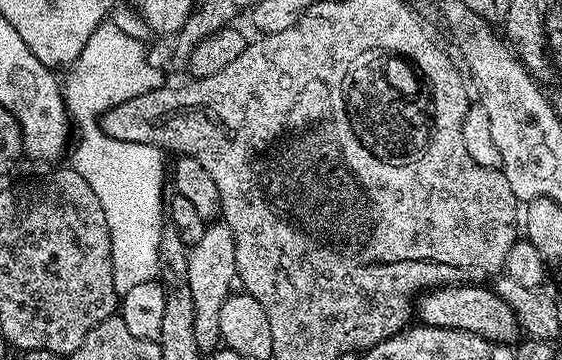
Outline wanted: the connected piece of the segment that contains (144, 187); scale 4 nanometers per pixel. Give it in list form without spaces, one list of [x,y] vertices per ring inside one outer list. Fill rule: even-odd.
[[[105,21],[90,33],[90,41],[82,48],[82,53],[69,65],[62,75],[64,104],[68,107],[70,123],[80,130],[80,140],[75,140],[70,151],[72,170],[86,177],[86,185],[94,189],[94,197],[102,201],[102,213],[106,213],[106,225],[110,229],[110,245],[112,246],[112,268],[114,269],[114,285],[117,292],[123,293],[134,289],[134,285],[142,285],[146,281],[156,279],[160,270],[160,238],[166,226],[166,163],[165,152],[157,147],[144,144],[131,144],[130,141],[118,141],[106,136],[101,131],[101,124],[94,118],[88,119],[88,107],[96,107],[96,115],[107,113],[109,107],[115,106],[124,99],[138,97],[148,90],[161,86],[162,79],[156,72],[154,64],[148,60],[148,51],[132,35],[127,35],[116,23]]]

